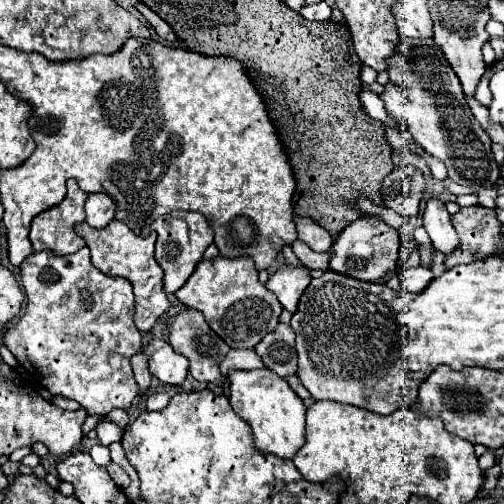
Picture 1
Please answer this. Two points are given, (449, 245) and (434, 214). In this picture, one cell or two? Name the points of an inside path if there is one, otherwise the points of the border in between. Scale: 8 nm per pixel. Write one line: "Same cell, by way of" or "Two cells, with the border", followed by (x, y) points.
Same cell, by way of (438, 230)

